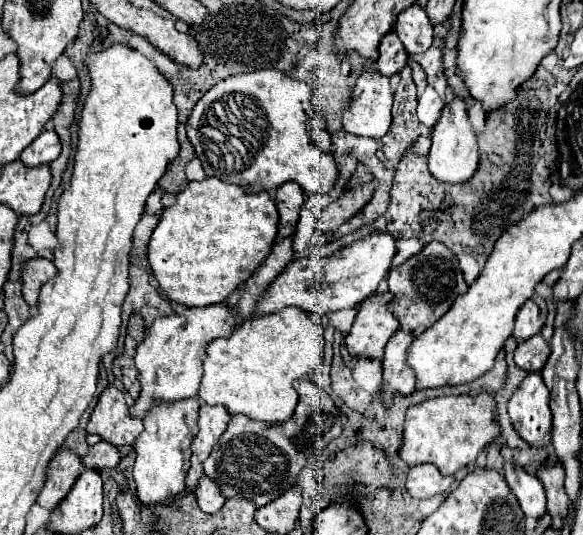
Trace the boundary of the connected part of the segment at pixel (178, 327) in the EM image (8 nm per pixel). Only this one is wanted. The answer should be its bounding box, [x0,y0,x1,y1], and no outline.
[130,300,238,418]

